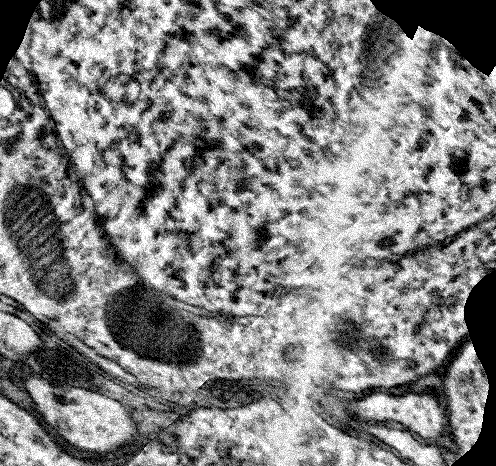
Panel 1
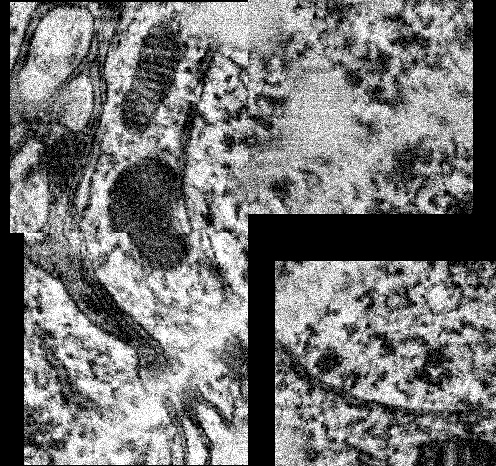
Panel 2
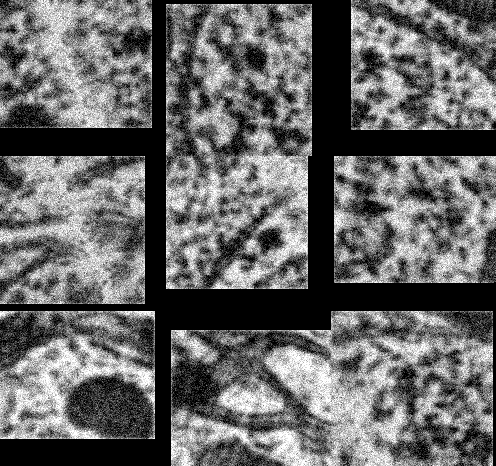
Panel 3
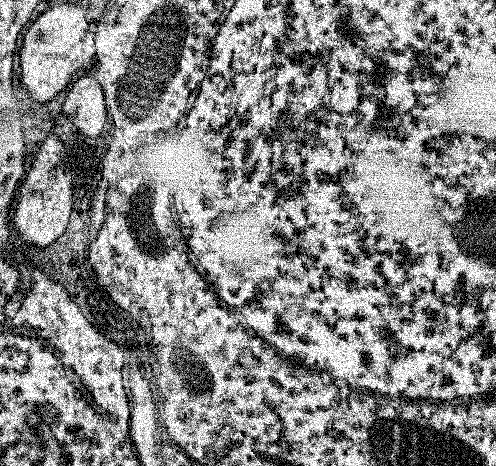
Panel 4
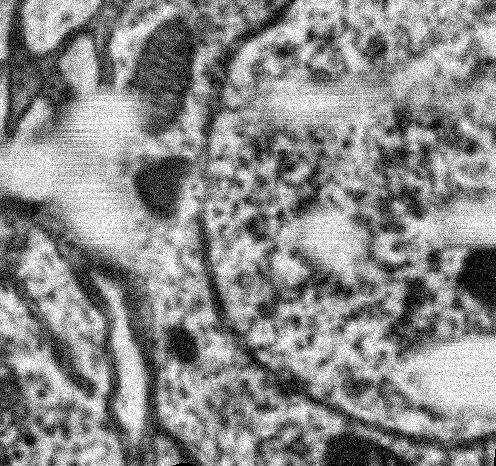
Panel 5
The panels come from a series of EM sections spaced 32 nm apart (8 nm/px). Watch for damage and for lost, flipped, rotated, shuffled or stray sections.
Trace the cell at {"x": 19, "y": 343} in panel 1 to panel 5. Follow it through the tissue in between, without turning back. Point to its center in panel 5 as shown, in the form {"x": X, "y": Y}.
{"x": 80, "y": 66}

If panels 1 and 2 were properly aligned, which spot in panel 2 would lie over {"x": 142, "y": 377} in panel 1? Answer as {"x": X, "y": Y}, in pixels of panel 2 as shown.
{"x": 85, "y": 224}

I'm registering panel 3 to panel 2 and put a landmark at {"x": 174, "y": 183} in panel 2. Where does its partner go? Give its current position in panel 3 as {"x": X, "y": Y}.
{"x": 474, "y": 332}

